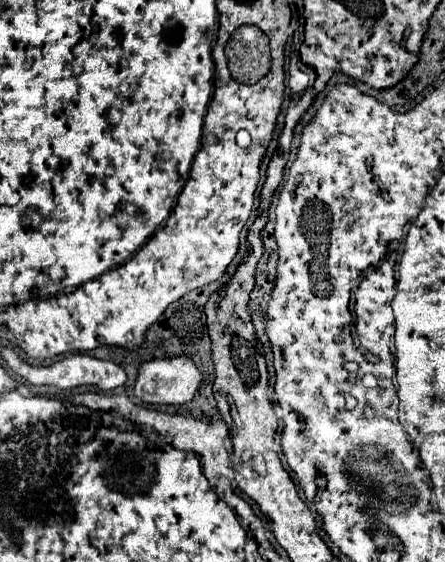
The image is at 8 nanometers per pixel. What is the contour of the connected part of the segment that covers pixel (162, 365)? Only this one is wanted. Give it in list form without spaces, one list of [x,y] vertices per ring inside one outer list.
[[[188,356],[178,358],[152,358],[138,366],[134,394],[146,404],[186,404],[196,394],[202,382],[202,374]]]

